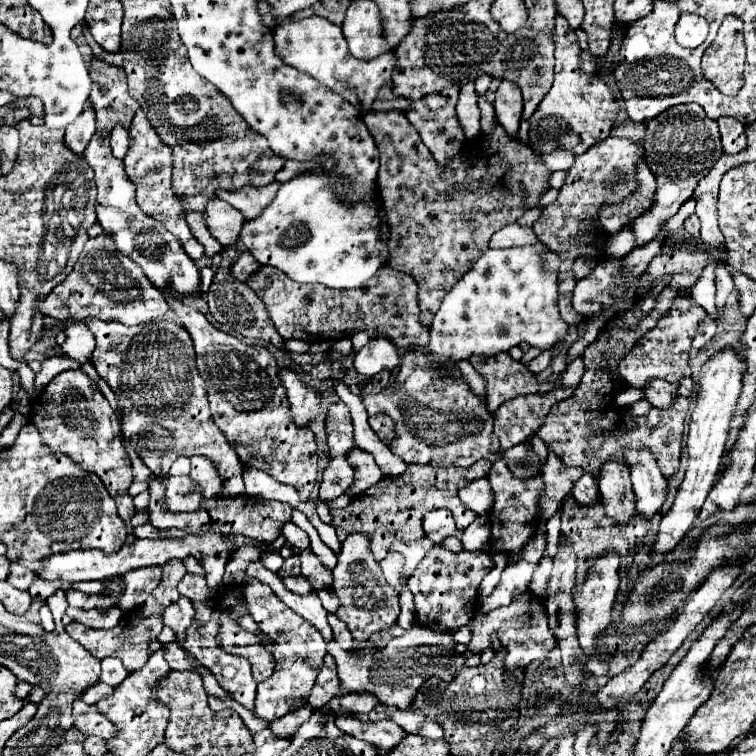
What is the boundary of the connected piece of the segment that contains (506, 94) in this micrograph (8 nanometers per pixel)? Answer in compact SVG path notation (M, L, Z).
M502 80L500 88L496 90L494 108L496 108L496 118L504 126L504 130L510 136L516 136L520 116L522 116L522 92L520 92L520 86L516 86L514 82Z

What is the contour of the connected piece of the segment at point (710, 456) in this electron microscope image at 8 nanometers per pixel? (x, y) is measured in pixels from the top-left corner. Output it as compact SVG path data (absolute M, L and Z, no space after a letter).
M726 348L724 352L710 358L702 368L700 386L698 386L700 394L696 398L696 410L692 412L690 434L688 434L688 456L690 458L688 458L686 478L676 494L672 508L662 518L658 536L652 544L652 554L668 554L680 544L680 540L692 528L692 522L698 516L698 512L708 496L708 490L716 482L720 458L724 456L724 442L726 442L726 432L730 426L730 416L732 416L732 410L734 410L740 390L742 390L742 370L744 370L744 364L738 358L738 348Z

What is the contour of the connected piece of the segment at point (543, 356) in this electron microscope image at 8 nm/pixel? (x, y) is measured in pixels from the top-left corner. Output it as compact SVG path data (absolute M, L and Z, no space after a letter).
M550 350L540 352L540 356L532 360L532 364L528 366L528 370L530 370L530 372L534 372L534 374L540 374L542 370L546 370L546 368L550 366L550 362L552 362L552 354L550 354Z

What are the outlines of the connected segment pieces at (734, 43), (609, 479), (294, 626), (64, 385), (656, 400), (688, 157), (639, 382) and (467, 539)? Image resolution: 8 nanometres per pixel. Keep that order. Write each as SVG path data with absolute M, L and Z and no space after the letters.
M726 16L718 30L718 38L702 58L704 76L726 96L738 94L744 86L746 46L742 30L742 18Z
M608 462L598 478L604 512L616 526L626 526L636 512L636 496L630 484L630 472L622 462Z
M246 578L242 582L242 596L246 600L250 616L256 620L258 630L268 636L272 642L276 642L274 656L274 674L258 684L258 696L256 696L256 716L272 722L276 718L282 718L288 712L298 710L300 706L308 704L308 696L314 688L316 676L322 668L322 660L326 656L326 642L322 634L312 628L304 618L300 618L294 610L290 610L272 590L270 586L262 584L256 578Z
M66 370L66 372L58 374L46 386L44 394L72 394L72 396L64 398L62 402L46 402L44 404L44 402L40 402L40 398L34 400L30 420L40 430L44 444L50 448L60 448L74 462L78 462L84 470L98 474L98 478L104 482L104 486L116 500L120 518L124 522L130 522L130 518L136 514L132 496L128 494L128 488L132 482L132 464L122 446L120 422L118 422L116 414L112 412L108 400L100 394L96 382L90 380L82 370Z
M652 382L644 388L646 400L656 408L668 408L676 396L678 396L678 384L666 384L666 382Z
M694 102L672 106L656 118L648 120L644 134L644 150L648 160L646 164L658 178L658 190L652 210L644 214L644 218L638 218L636 224L632 224L636 230L638 246L650 242L660 232L666 220L672 218L678 212L678 208L694 194L696 184L710 172L712 164L716 164L716 160L724 154L718 124L710 120L702 106Z
M676 298L670 314L658 322L654 330L644 334L644 338L634 346L628 358L620 360L620 376L632 388L644 388L650 380L660 378L666 382L680 382L686 376L688 354L692 348L692 338L698 324L706 318L706 310L700 308L692 298Z
M478 516L478 528L466 528L462 530L462 546L464 550L486 550L490 542L490 530L488 530L488 518Z

